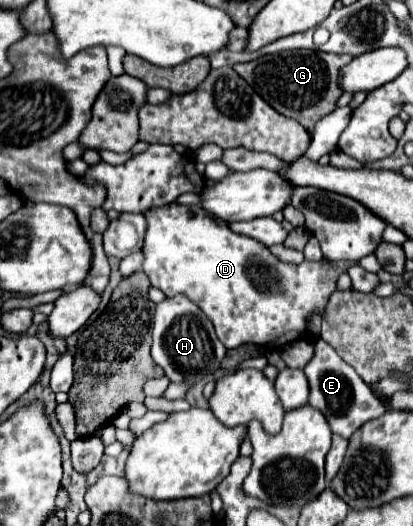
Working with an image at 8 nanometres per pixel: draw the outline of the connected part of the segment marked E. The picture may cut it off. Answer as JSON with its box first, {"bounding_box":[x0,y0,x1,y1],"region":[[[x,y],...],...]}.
{"bounding_box":[304,338,386,440],"region":[[[322,338],[316,340],[316,354],[306,364],[304,374],[306,374],[308,382],[310,382],[310,406],[320,410],[326,416],[332,432],[346,438],[346,440],[362,424],[366,424],[366,422],[370,422],[370,420],[374,420],[374,418],[378,418],[378,416],[382,416],[386,412],[386,406],[374,396],[372,388]]]}

